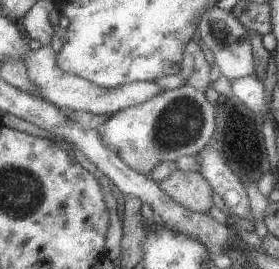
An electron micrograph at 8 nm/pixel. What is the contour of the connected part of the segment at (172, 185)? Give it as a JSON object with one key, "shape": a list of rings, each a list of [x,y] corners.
{"shape":[[[176,169],[160,183],[165,193],[194,212],[209,213],[216,205],[214,187],[201,172]]]}

